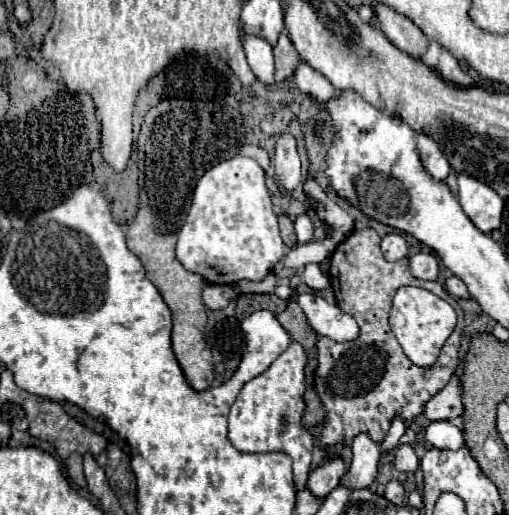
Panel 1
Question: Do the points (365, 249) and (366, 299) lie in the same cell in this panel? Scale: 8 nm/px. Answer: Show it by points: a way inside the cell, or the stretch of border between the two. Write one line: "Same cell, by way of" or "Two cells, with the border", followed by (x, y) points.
Same cell, by way of (368, 292), (367, 299)

